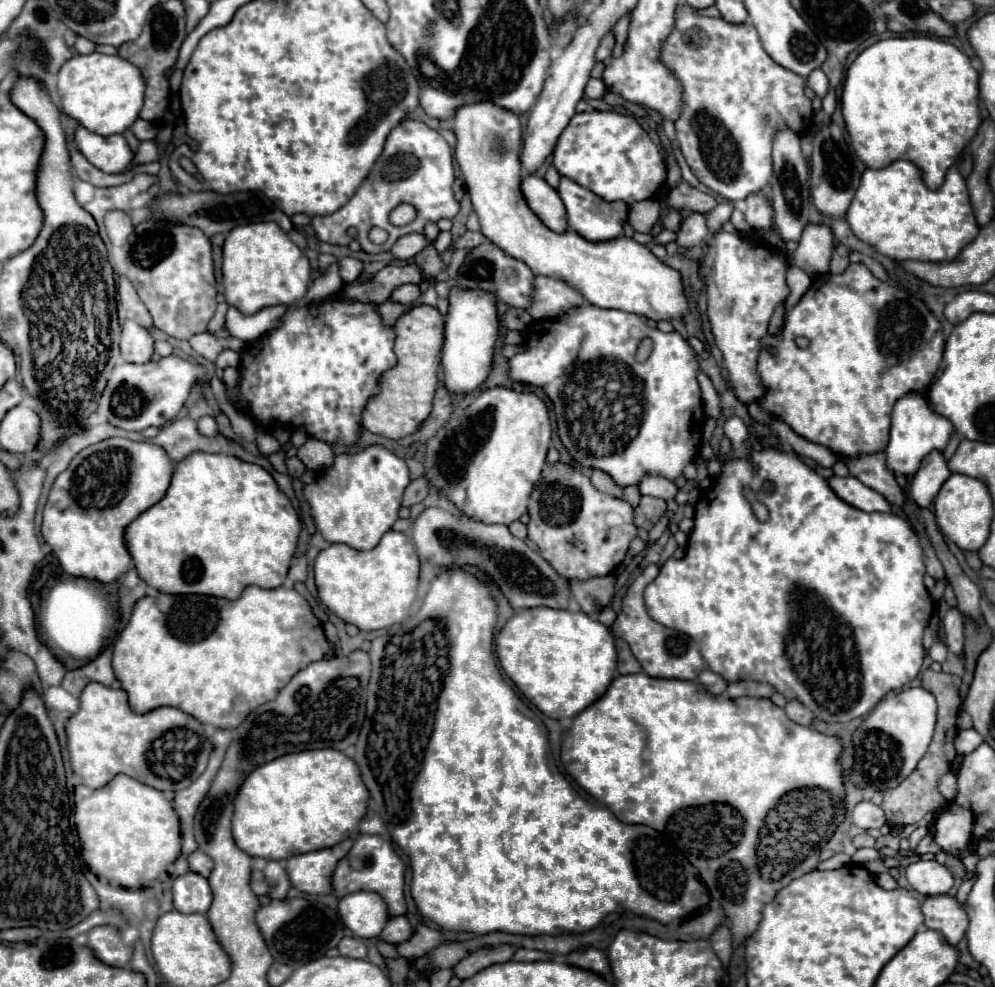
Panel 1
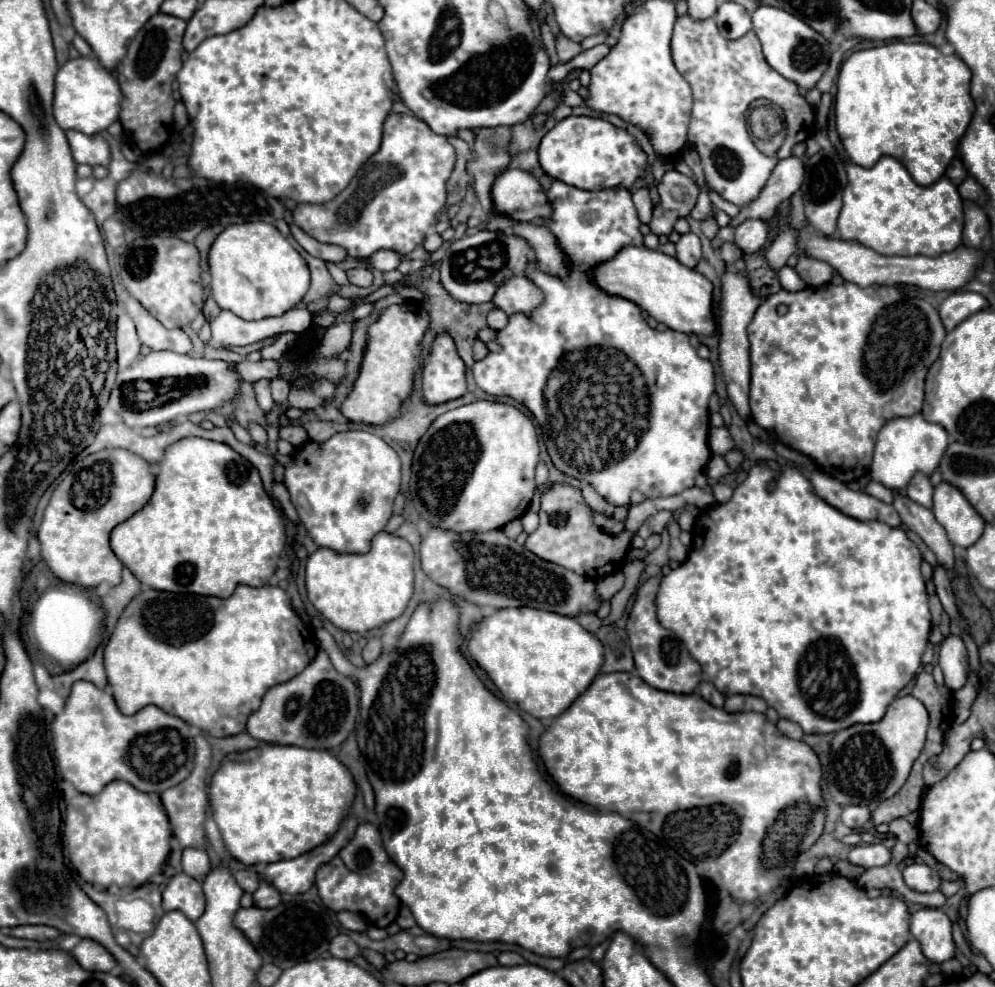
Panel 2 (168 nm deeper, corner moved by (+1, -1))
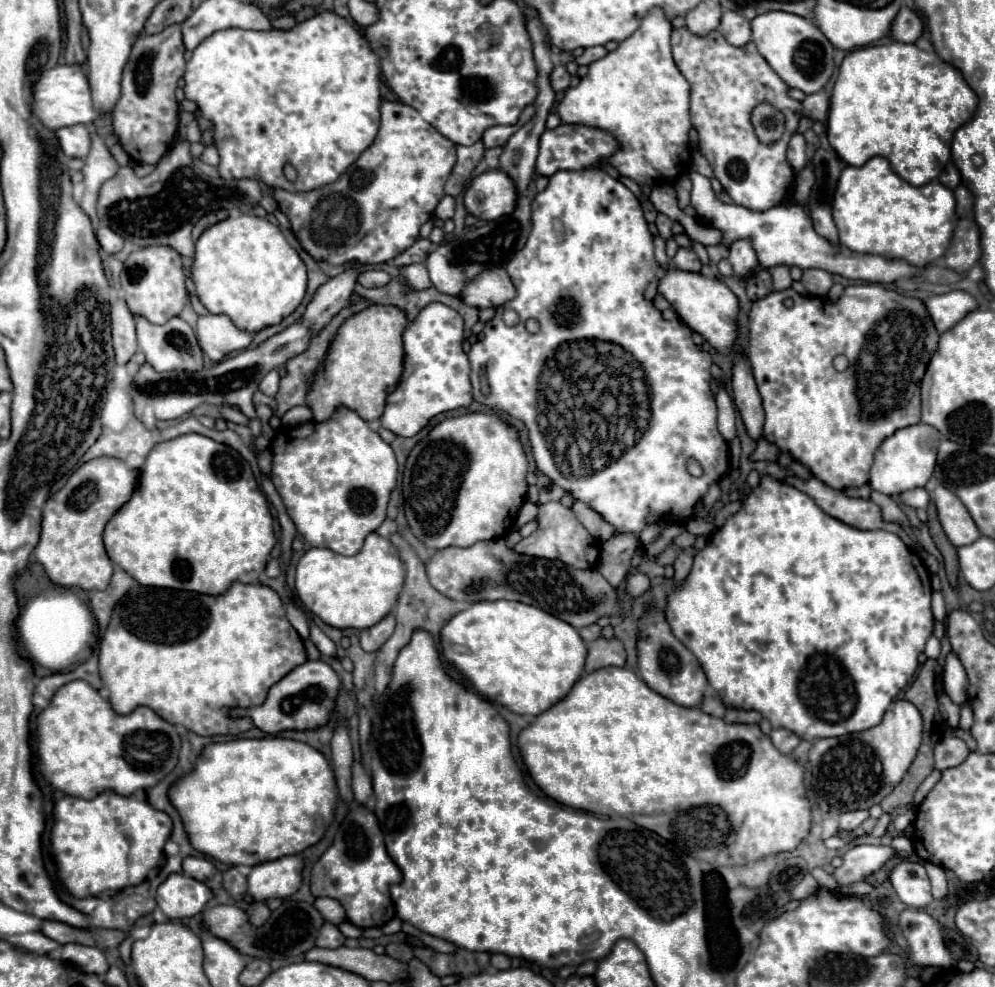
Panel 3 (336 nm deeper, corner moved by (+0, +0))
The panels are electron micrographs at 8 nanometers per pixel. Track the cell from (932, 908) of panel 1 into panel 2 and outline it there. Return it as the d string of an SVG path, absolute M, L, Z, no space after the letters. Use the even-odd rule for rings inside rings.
M920 908L910 918L910 932L920 942L930 962L946 962L954 958L956 944L952 940L952 922L938 908Z

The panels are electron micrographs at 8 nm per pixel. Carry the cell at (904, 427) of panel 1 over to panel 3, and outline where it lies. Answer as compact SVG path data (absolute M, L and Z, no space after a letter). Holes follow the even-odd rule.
M917 423L901 431L895 431L891 437L887 437L881 443L881 447L875 453L871 479L869 479L871 489L885 495L901 495L903 491L925 487L925 483L931 479L933 469L935 469L939 441L941 441L941 435L937 435L937 431L933 431L933 427L925 423Z

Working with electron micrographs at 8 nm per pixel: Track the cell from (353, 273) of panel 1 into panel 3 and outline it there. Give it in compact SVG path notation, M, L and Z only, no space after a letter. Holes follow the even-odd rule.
M369 269L369 271L361 273L357 281L363 287L383 287L383 285L387 285L391 281L391 275L385 273L385 271L379 271L379 269Z

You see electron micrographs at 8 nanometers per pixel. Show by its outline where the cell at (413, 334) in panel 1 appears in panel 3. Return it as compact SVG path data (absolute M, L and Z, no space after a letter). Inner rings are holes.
M369 305L363 311L351 315L335 333L325 357L323 371L317 371L307 391L307 403L315 421L325 421L337 407L349 407L359 413L363 421L375 421L381 417L385 399L403 367L401 331L405 331L407 317L393 305Z

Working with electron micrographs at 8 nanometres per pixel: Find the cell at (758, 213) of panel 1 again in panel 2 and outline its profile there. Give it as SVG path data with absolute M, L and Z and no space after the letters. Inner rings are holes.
M744 220L742 224L736 226L734 242L740 246L744 254L760 250L766 244L766 238L768 238L768 228L762 220Z

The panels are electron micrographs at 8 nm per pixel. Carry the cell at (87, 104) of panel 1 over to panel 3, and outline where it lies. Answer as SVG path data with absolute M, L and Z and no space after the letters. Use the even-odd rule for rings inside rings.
M57 65L43 71L33 83L33 115L51 131L79 123L93 123L101 113L93 109L85 69L81 65Z

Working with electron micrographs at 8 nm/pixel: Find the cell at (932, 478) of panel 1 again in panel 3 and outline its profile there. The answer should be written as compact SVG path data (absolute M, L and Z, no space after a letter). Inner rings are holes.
M917 489L917 491L905 491L899 495L899 499L907 505L907 507L913 507L913 509L927 509L929 505L929 493L925 489Z

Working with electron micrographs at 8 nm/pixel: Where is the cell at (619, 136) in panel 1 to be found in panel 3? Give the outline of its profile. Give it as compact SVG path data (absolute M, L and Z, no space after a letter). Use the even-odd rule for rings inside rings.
M559 125L555 129L547 129L541 135L535 171L539 175L549 177L563 169L571 171L571 169L581 169L581 167L597 167L601 161L605 161L615 151L617 151L617 141L607 131L591 129L585 125Z

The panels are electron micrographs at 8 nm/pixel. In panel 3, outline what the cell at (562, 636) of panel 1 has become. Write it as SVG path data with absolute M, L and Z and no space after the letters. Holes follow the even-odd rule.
M477 601L471 607L453 615L441 629L439 643L445 659L471 683L471 687L485 695L489 701L507 707L521 715L539 715L545 707L553 707L569 687L583 675L585 643L575 627L561 623L561 619L537 609L533 605L517 601Z

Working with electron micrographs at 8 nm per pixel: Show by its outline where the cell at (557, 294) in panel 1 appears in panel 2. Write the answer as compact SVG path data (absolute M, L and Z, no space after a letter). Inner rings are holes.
M514 276L496 292L492 302L506 314L530 314L544 302L544 292L526 276Z

